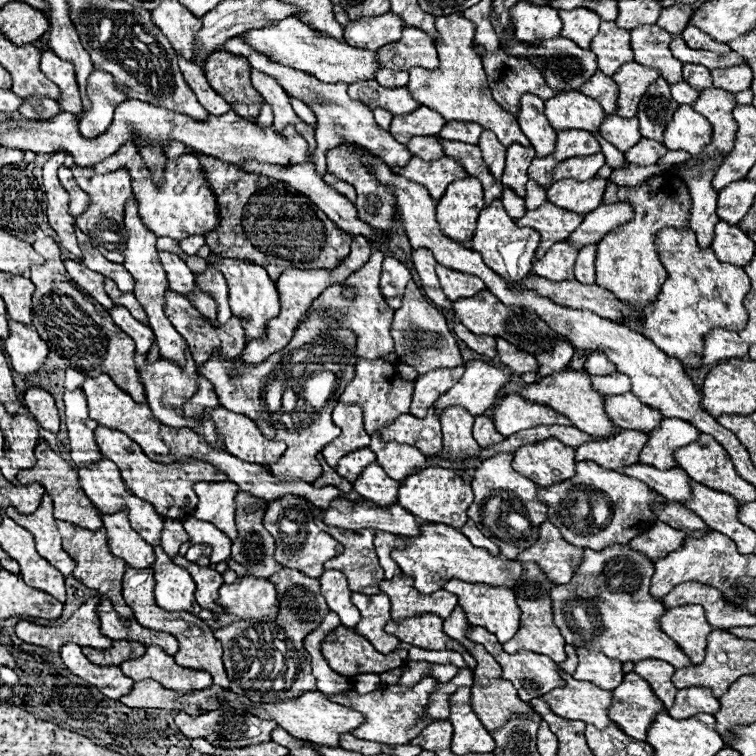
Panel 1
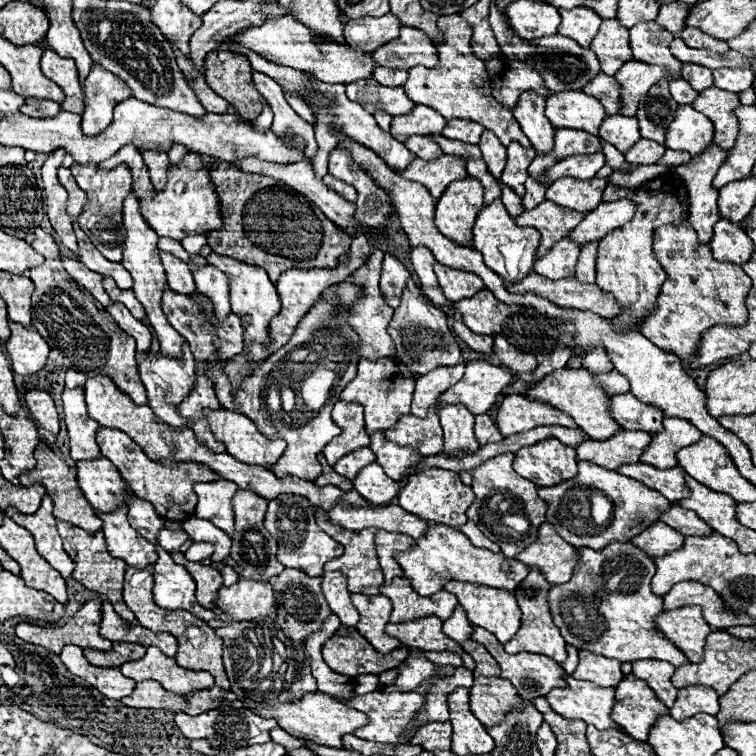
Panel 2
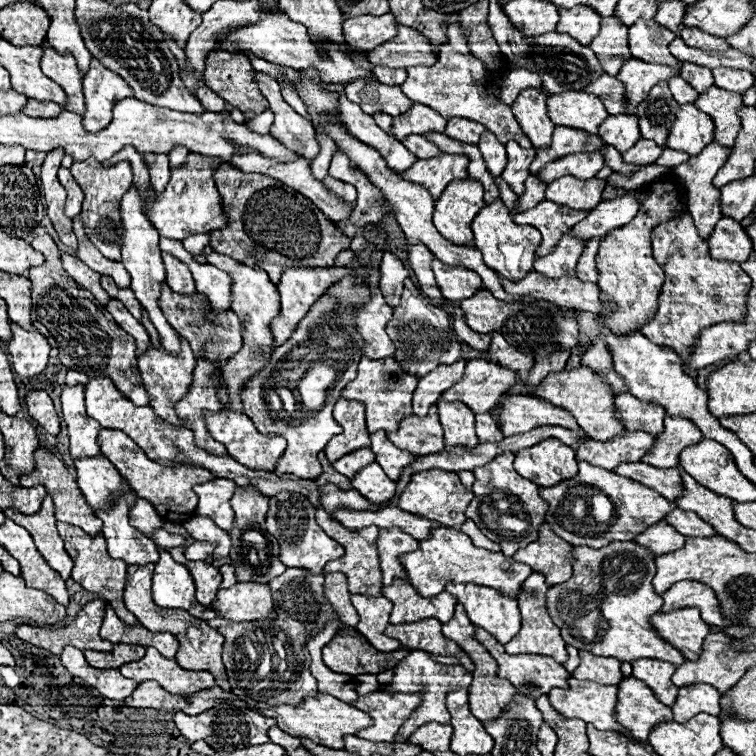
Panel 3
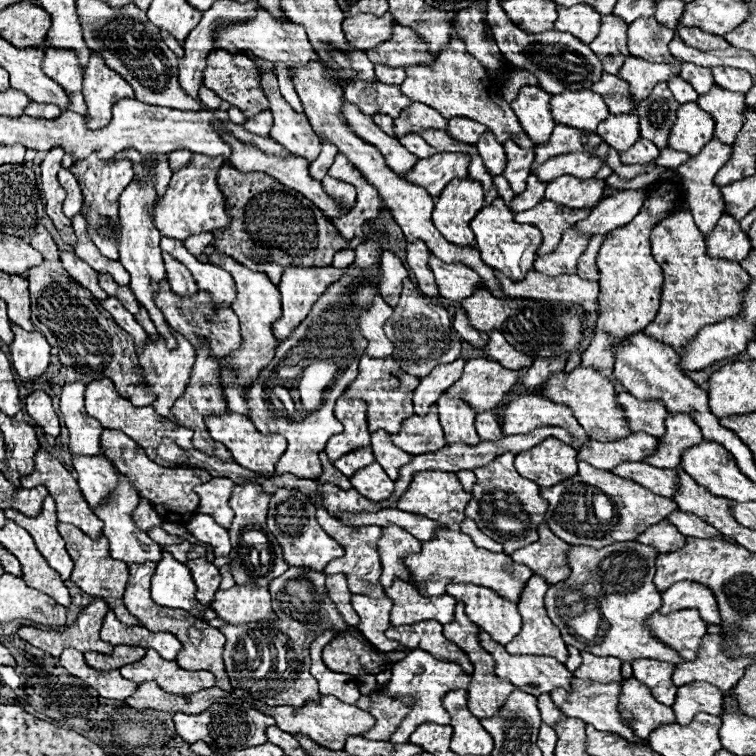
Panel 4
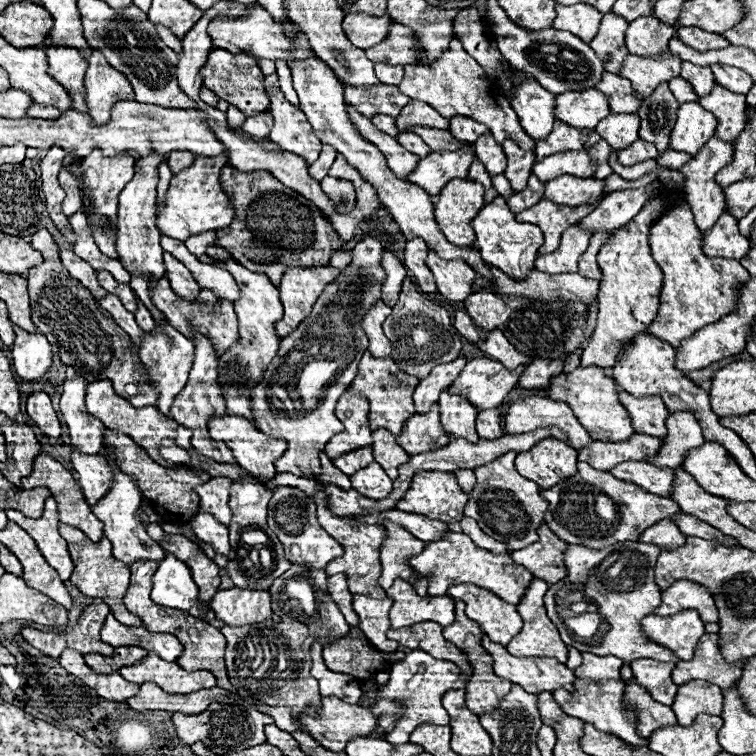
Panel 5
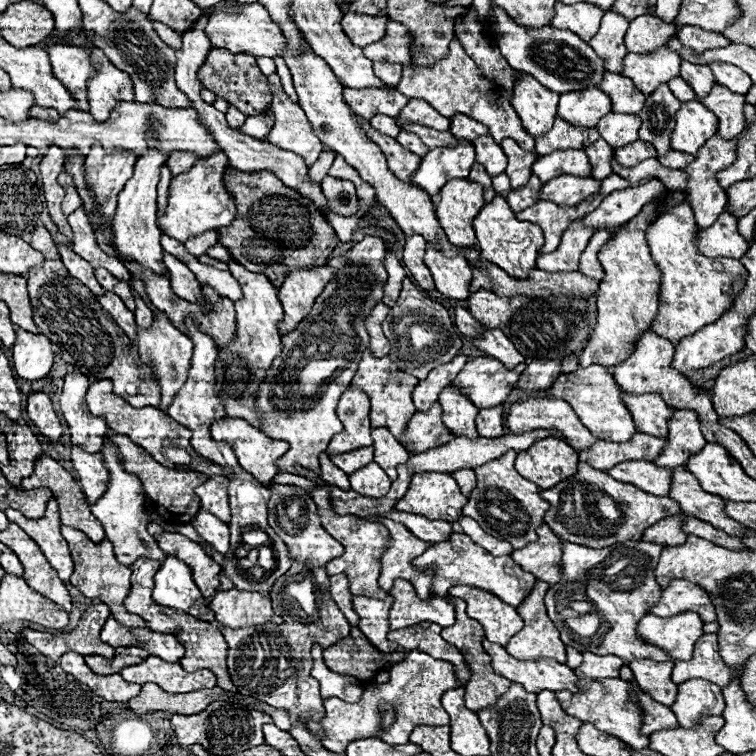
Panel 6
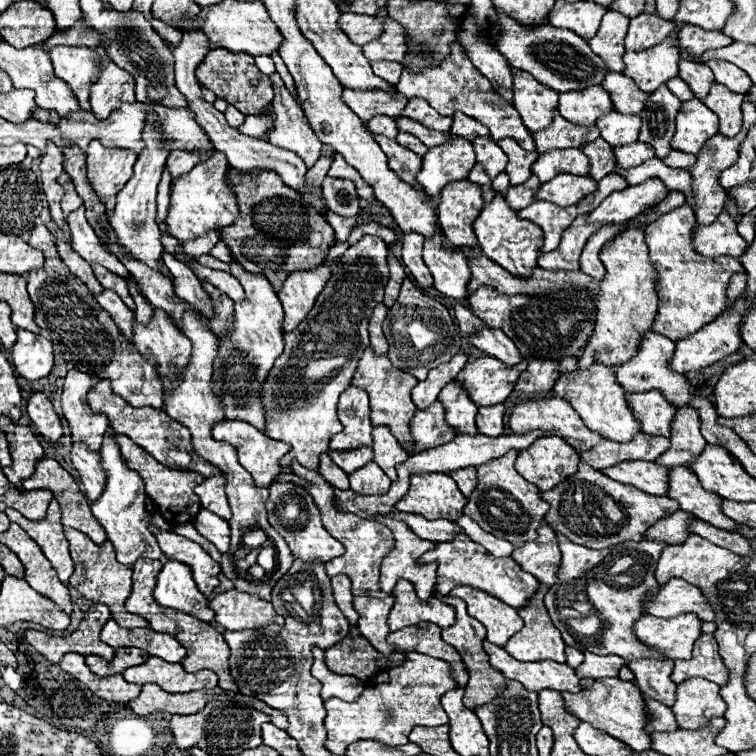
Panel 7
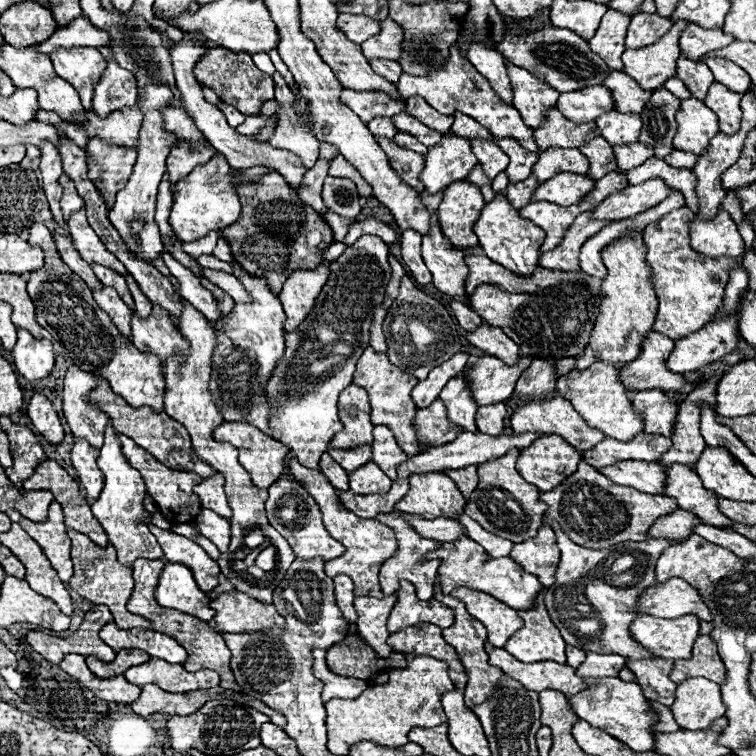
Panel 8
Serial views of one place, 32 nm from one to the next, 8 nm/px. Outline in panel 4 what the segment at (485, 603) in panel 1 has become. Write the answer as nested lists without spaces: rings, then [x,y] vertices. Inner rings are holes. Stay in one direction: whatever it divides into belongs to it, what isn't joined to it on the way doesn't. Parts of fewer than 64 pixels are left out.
[[[466,584],[466,586],[448,586],[446,592],[448,592],[450,596],[454,596],[456,600],[464,602],[468,618],[470,618],[474,624],[478,624],[484,632],[488,632],[494,642],[498,642],[498,644],[508,644],[508,642],[520,632],[520,628],[522,628],[522,618],[520,618],[518,610],[516,610],[516,604],[514,604],[514,602],[506,602],[502,596],[494,594],[492,590],[486,590],[486,588],[482,588],[482,586],[470,586],[470,584]]]

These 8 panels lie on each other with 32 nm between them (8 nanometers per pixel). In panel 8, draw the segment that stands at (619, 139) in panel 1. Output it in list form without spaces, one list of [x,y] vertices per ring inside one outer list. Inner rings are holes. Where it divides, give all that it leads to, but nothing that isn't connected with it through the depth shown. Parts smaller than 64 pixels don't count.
[[[612,110],[598,116],[596,126],[600,128],[602,138],[606,138],[612,146],[632,144],[638,140],[642,118],[640,114],[622,114],[618,110]]]

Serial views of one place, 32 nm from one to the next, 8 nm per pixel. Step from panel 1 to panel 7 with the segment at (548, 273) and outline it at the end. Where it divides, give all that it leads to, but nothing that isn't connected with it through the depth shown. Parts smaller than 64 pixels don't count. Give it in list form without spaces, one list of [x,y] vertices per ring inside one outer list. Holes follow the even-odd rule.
[[[580,214],[572,222],[572,226],[564,232],[560,246],[538,258],[540,268],[552,270],[552,272],[556,272],[556,270],[564,270],[564,272],[578,270],[578,258],[580,258],[580,252],[582,252],[586,240],[598,228],[602,228],[602,224],[588,224],[586,218],[588,218],[588,214]]]

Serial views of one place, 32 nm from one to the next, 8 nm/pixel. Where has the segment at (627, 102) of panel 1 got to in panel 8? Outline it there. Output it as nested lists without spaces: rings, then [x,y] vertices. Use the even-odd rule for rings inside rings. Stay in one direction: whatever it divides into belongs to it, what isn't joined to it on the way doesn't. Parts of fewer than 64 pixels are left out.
[[[676,20],[668,34],[664,34],[658,42],[636,50],[626,50],[622,54],[624,72],[632,76],[644,90],[656,90],[662,86],[676,74],[676,60],[680,58],[678,38],[688,24],[690,22],[686,20]]]

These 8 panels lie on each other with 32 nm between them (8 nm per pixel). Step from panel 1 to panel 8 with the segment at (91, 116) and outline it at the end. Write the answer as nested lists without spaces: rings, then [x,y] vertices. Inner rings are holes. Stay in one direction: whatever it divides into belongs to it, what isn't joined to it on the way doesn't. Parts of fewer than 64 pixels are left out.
[[[108,46],[98,48],[100,54],[108,60],[108,68],[104,70],[100,82],[94,86],[92,108],[98,116],[108,116],[122,106],[134,106],[138,100],[138,82],[130,70],[122,70]]]

